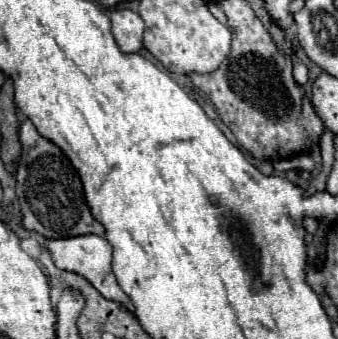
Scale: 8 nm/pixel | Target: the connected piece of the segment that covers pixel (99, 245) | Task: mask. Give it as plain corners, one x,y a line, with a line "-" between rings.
77,235
77,237
67,237
67,239
49,239
47,249
59,269
83,275
105,299
113,299
117,303
127,303
127,295
123,293
123,289
119,287
119,283
111,271
111,245
107,243
105,237

